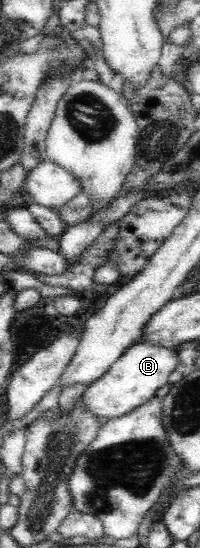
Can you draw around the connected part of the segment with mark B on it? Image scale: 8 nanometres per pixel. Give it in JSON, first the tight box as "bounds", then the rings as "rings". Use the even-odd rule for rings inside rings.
{"bounds":[84,338,180,418],"rings":[[[139,338],[135,340],[115,362],[84,392],[84,406],[97,416],[119,418],[129,410],[141,406],[149,398],[155,397],[155,392],[165,386],[170,374],[177,368],[180,358],[179,350],[172,346],[159,346],[156,342],[147,342]]]}

